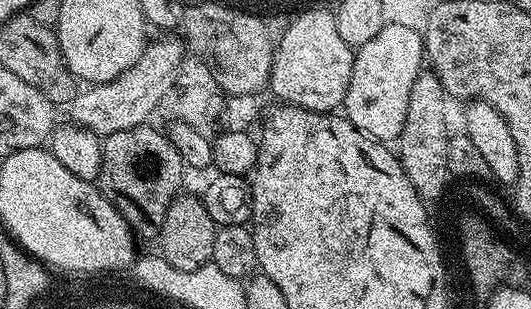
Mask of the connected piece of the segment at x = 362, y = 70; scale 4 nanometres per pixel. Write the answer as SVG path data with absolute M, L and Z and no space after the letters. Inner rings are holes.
M393 23L382 26L380 34L372 38L372 42L364 42L362 48L354 53L354 70L348 86L348 94L344 105L346 119L354 123L361 132L379 142L397 141L404 130L405 119L408 116L409 98L413 84L424 72L424 36L412 28L409 23Z

